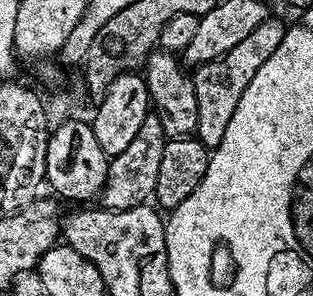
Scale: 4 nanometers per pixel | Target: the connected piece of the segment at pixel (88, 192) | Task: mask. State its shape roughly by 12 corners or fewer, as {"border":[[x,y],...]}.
{"border":[[72,116],[49,133],[44,177],[88,204],[107,183],[108,154]]}

